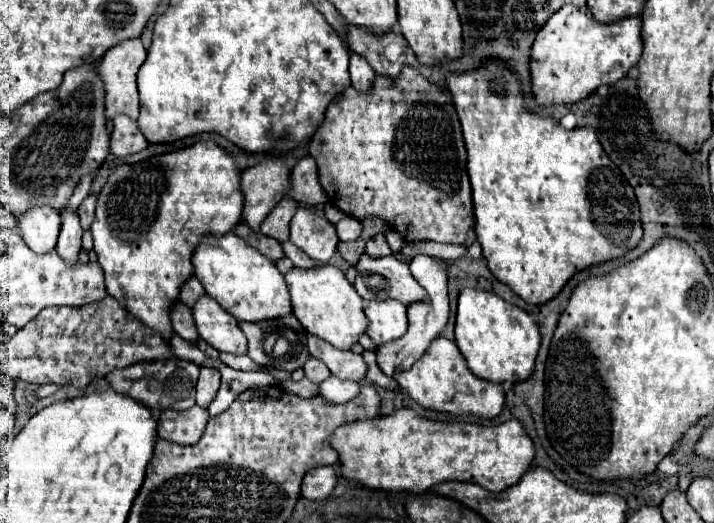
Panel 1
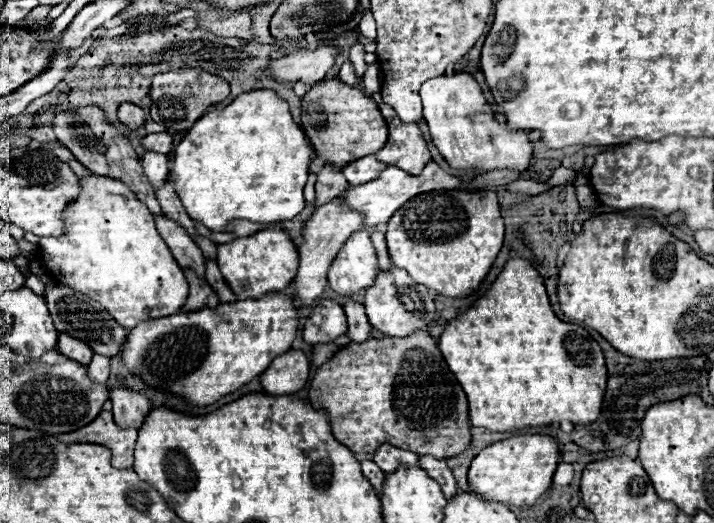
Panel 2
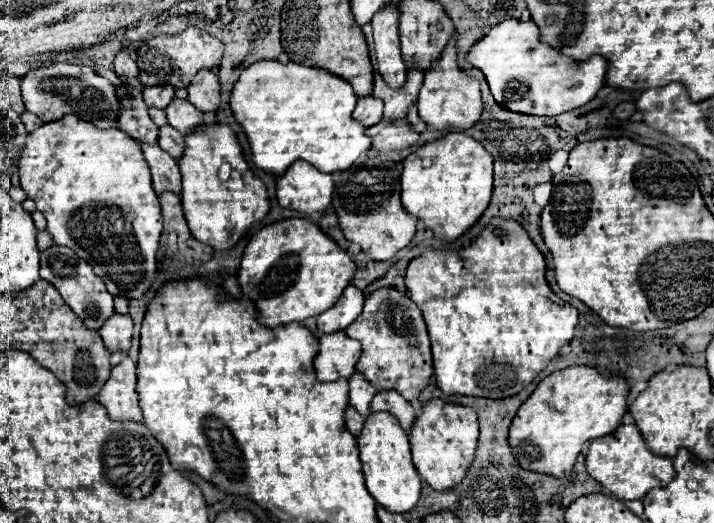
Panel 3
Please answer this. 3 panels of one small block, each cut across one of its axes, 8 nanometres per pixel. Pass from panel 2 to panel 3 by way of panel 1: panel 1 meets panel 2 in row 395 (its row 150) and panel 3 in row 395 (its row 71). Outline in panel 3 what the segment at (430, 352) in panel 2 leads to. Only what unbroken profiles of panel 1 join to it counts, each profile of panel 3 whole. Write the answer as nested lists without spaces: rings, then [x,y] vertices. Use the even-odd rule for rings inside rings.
[[[380,288],[366,296],[362,316],[344,332],[362,344],[362,356],[356,364],[356,372],[364,374],[376,390],[396,390],[412,402],[428,384],[432,384],[434,368],[426,324],[420,308],[402,292]]]

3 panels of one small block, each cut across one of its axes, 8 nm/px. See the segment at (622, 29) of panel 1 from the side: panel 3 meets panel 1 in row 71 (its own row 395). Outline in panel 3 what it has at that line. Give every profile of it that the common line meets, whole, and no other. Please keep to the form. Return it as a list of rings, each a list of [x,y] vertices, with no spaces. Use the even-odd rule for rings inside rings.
[[[570,366],[546,376],[520,406],[510,426],[510,446],[522,468],[556,478],[574,468],[580,444],[612,434],[626,414],[628,384],[624,376],[604,376],[592,366]]]

